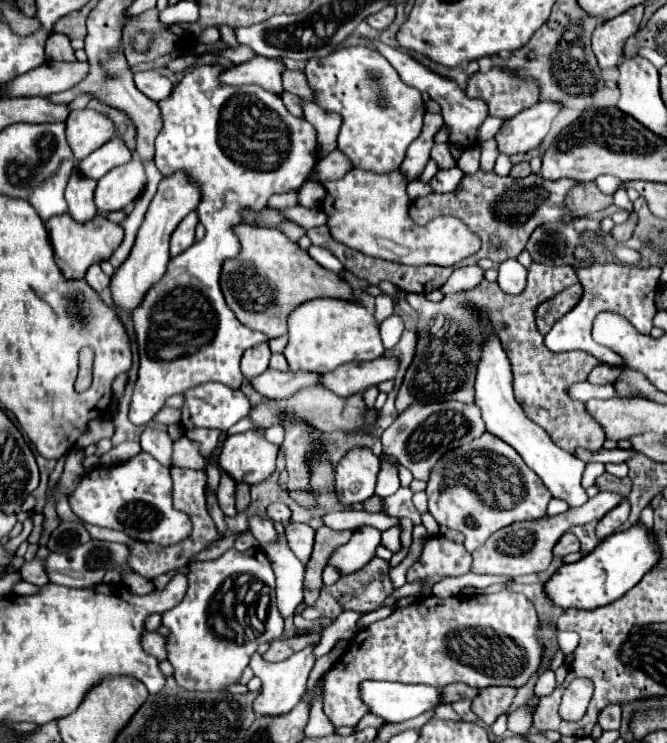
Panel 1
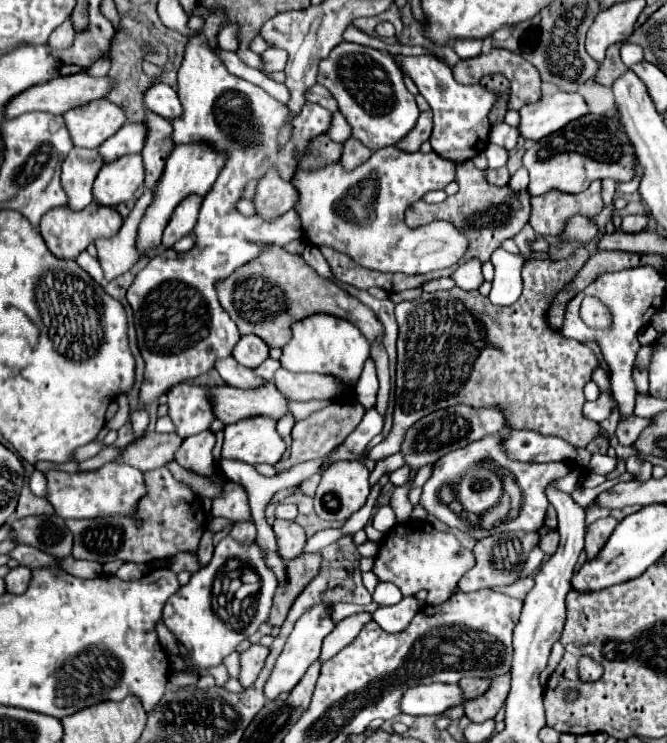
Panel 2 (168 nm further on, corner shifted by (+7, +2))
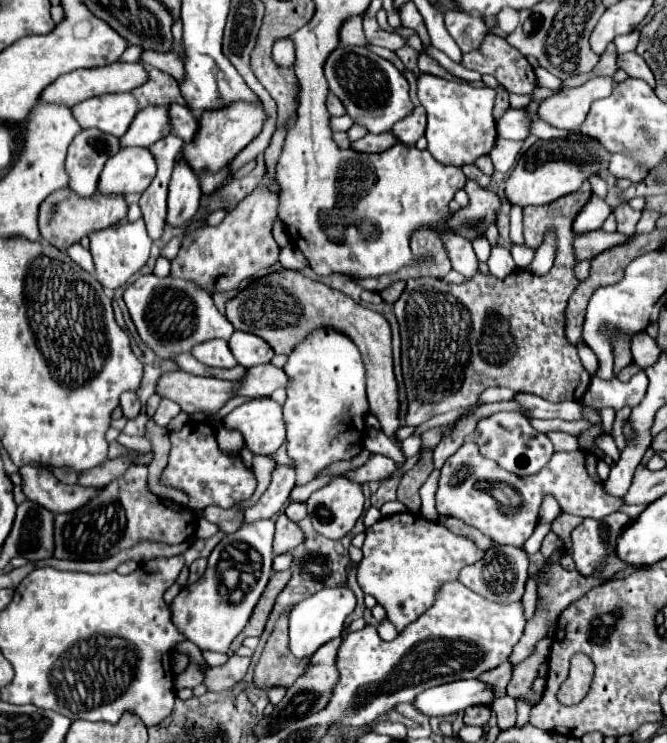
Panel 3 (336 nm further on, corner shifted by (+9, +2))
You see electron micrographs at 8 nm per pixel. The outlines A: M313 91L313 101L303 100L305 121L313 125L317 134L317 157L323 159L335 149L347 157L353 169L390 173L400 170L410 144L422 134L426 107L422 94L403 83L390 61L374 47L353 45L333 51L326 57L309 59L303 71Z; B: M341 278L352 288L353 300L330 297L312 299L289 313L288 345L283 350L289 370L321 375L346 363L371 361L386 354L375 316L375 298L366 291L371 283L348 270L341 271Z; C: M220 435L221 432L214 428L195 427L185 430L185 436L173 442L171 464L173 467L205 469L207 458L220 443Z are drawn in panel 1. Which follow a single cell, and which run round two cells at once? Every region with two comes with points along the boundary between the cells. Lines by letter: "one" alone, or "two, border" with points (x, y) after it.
A: two, border (312, 101), (322, 109), (337, 113), (340, 116), (341, 123), (336, 138), (337, 147)
B: one
C: two, border (185, 436), (196, 441), (198, 449), (207, 457)

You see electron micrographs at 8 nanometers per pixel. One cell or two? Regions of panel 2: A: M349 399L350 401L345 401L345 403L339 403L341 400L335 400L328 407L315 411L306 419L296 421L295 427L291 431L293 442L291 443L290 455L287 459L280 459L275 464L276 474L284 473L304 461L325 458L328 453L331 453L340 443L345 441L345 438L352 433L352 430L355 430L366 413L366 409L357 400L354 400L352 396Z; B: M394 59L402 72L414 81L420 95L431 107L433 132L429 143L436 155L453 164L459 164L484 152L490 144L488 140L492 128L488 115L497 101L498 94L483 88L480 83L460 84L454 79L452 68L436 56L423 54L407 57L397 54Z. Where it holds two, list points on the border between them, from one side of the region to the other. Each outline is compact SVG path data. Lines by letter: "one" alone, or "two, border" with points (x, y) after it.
A: one
B: one

